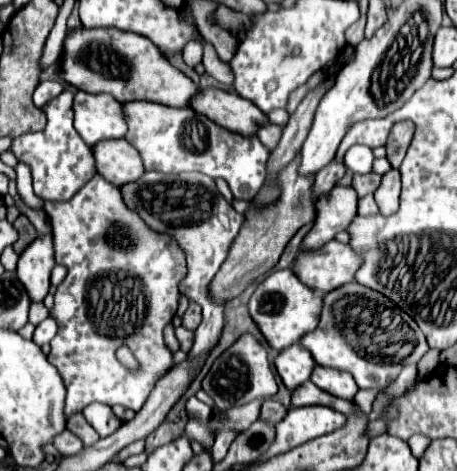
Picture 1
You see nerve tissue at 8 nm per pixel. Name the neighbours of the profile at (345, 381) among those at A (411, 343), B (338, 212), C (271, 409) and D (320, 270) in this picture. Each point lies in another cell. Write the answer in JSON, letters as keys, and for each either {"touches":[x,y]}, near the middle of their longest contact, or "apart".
{"A":{"touches":[341,370]},"B":"apart","C":"apart","D":"apart"}

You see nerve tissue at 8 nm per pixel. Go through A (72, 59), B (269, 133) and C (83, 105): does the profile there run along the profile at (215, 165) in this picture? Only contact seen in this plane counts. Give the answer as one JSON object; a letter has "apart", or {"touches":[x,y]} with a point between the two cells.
{"A":{"touches":[157,103]},"B":{"touches":[262,143]},"C":{"touches":[126,119]}}

